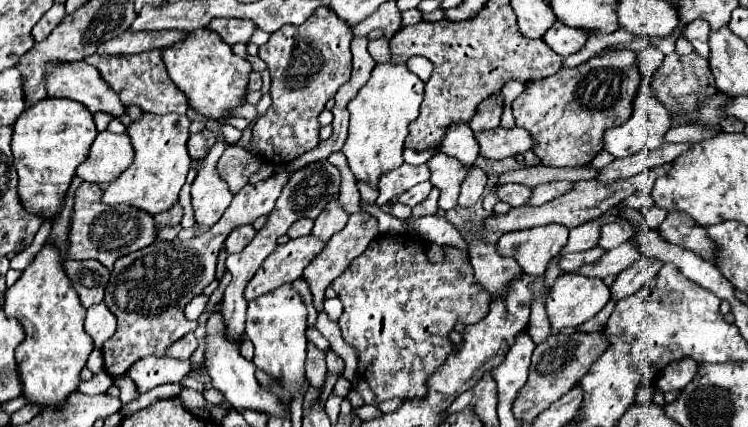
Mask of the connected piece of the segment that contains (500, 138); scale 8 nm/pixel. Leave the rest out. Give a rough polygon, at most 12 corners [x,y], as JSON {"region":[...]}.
{"region":[[522,128],[474,134],[484,158],[500,160],[532,148]]}

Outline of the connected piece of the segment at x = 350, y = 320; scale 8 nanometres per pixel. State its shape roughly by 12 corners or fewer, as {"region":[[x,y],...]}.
{"region":[[380,234],[332,282],[358,376],[426,394],[492,296],[468,254]]}

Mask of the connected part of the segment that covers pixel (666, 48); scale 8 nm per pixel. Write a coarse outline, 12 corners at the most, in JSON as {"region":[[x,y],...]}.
{"region":[[646,38],[660,52],[674,52],[676,38]]}

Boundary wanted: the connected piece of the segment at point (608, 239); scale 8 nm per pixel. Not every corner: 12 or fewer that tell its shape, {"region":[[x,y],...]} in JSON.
{"region":[[628,220],[610,222],[602,228],[600,242],[610,250],[634,236]]}

